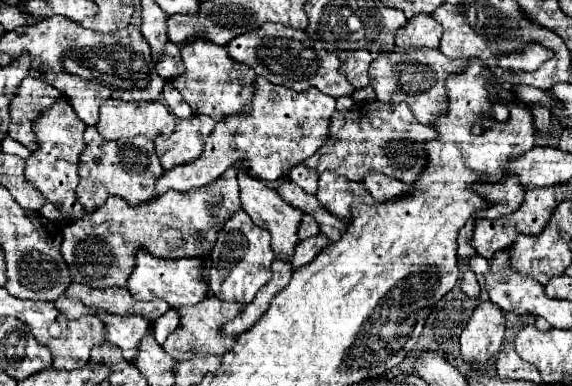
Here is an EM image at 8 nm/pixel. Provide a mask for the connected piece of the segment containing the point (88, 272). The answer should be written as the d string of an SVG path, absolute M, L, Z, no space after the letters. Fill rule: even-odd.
M233 165L227 169L215 183L205 189L191 191L191 195L179 195L177 191L167 191L157 199L151 199L141 205L129 205L121 197L109 197L95 213L89 217L77 219L75 223L63 229L63 245L61 255L71 269L71 279L75 283L87 283L89 287L123 287L127 275L135 265L135 251L139 247L155 253L157 257L199 257L199 251L207 247L211 251L219 227L239 211L239 187L237 173L247 171L245 167ZM215 191L223 191L223 199L227 199L227 207L223 207L223 215L215 219L215 227L207 227L211 223L211 215L207 215L207 199L215 195Z

